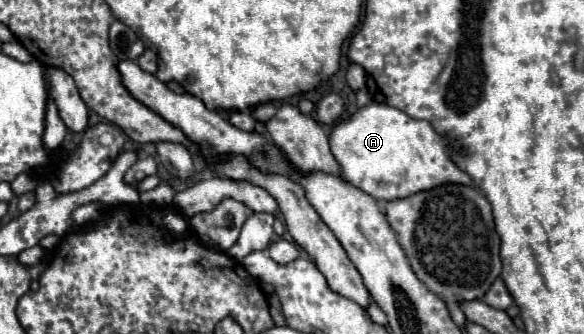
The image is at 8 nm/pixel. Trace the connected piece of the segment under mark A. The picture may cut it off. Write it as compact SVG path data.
M369 103L365 107L359 107L347 121L337 121L331 129L329 135L329 145L331 153L341 165L341 177L347 183L353 183L355 187L363 189L365 193L373 195L379 201L391 201L391 199L401 199L409 197L417 191L423 189L433 189L443 183L461 183L461 185L471 185L469 175L465 175L449 157L449 141L435 133L429 121L413 119L405 115L403 111L389 107L385 103Z

